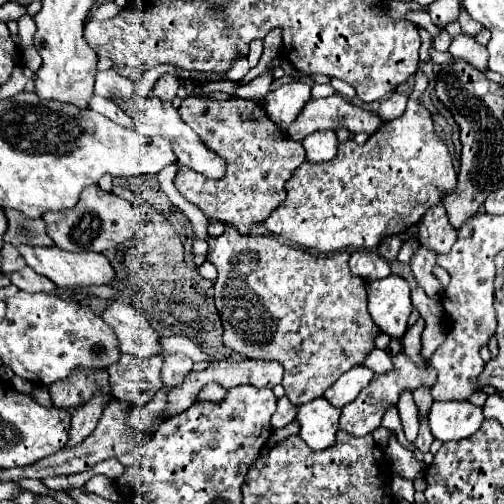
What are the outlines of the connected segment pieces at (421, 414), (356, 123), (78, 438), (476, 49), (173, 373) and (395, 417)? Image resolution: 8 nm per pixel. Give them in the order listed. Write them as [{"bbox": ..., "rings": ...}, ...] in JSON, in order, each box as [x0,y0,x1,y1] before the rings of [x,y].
[{"bbox":[413,387,434,419],"rings":[[[418,387],[413,393],[414,401],[418,407],[418,417],[422,419],[427,417],[430,411],[430,407],[434,402],[433,397],[428,387]]]},{"bbox":[288,93,380,141],"rings":[[[334,93],[326,99],[310,99],[300,115],[292,121],[288,127],[288,133],[292,139],[302,141],[314,131],[324,131],[324,129],[336,129],[338,125],[344,125],[352,133],[368,133],[372,135],[380,125],[380,117],[372,111],[360,109],[346,101],[342,95]]]},{"bbox":[66,393,108,447],"rings":[[[98,393],[90,403],[78,407],[76,411],[72,411],[72,427],[70,427],[70,441],[66,443],[66,447],[74,447],[80,445],[98,425],[104,405],[108,403],[108,399],[104,399],[102,393]]]},{"bbox":[448,21,488,71],"rings":[[[458,21],[450,23],[450,37],[452,37],[452,45],[450,45],[448,53],[452,57],[464,59],[480,71],[488,69],[488,51],[486,51],[486,47],[482,47],[474,37],[464,35]]]},{"bbox":[162,355,192,387],"rings":[[[170,355],[164,359],[164,369],[162,369],[162,381],[164,387],[174,387],[180,385],[184,375],[192,371],[192,359],[186,355]]]},{"bbox":[384,407,402,431],"rings":[[[388,407],[388,411],[384,411],[384,425],[388,429],[402,431],[402,423],[400,423],[400,415],[398,415],[396,407]]]}]

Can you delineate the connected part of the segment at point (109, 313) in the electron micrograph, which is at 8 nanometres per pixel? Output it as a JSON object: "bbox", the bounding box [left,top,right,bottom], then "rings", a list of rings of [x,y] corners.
{"bbox":[102,301,162,359],"rings":[[[110,301],[102,317],[114,327],[122,353],[132,353],[138,359],[148,359],[154,353],[162,353],[158,345],[158,333],[132,305]]]}

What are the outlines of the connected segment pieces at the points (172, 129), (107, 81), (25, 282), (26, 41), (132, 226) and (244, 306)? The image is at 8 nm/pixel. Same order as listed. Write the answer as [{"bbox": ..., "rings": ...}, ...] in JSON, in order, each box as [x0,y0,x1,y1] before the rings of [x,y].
[{"bbox":[134,95,224,177],"rings":[[[154,95],[142,97],[142,99],[134,99],[136,105],[136,113],[134,119],[144,119],[144,135],[160,135],[164,139],[168,139],[172,143],[172,151],[178,157],[180,165],[186,165],[198,173],[204,173],[208,177],[222,177],[224,175],[224,159],[220,159],[216,153],[212,153],[208,147],[204,147],[202,139],[188,127],[188,123],[184,123],[184,119],[180,119],[178,109],[172,105],[172,101],[162,101],[156,99]]]},{"bbox":[94,71,134,101],"rings":[[[98,71],[96,73],[96,87],[94,93],[108,97],[108,99],[122,99],[128,101],[134,97],[134,81],[128,77],[118,75],[116,71]]]},{"bbox":[10,267,56,293],"rings":[[[24,267],[20,271],[14,271],[10,275],[10,281],[12,285],[16,285],[18,289],[24,289],[24,291],[30,291],[30,293],[36,293],[36,291],[54,291],[56,285],[46,279],[46,277],[40,277],[34,269],[30,267]]]},{"bbox":[18,13,36,49],"rings":[[[26,13],[26,15],[22,15],[22,17],[18,19],[18,25],[20,25],[18,35],[20,35],[20,39],[22,39],[20,47],[22,47],[22,49],[24,49],[24,47],[30,47],[30,45],[32,45],[32,37],[34,37],[34,33],[36,33],[34,17]]]},{"bbox":[42,187,142,253],"rings":[[[86,187],[74,209],[58,213],[48,211],[42,219],[46,221],[46,231],[52,237],[54,245],[58,245],[60,249],[94,251],[94,253],[102,253],[110,247],[124,243],[140,229],[142,223],[138,211],[128,201],[124,201],[114,193],[106,193],[100,187]]]},{"bbox":[158,161,380,407],"rings":[[[178,161],[164,167],[164,171],[158,173],[158,181],[170,201],[190,219],[194,237],[208,243],[206,257],[218,269],[218,279],[214,283],[214,301],[224,325],[224,347],[248,359],[278,361],[284,367],[282,387],[286,389],[286,397],[296,407],[312,401],[314,397],[322,397],[324,391],[328,391],[328,387],[332,387],[332,383],[342,373],[364,363],[370,349],[374,347],[374,339],[380,335],[380,329],[374,325],[366,309],[366,281],[352,275],[348,269],[350,255],[346,251],[332,257],[312,255],[304,249],[282,245],[278,239],[272,237],[240,237],[234,227],[228,227],[220,237],[212,237],[208,233],[210,221],[174,187],[174,175],[178,167]]]}]

